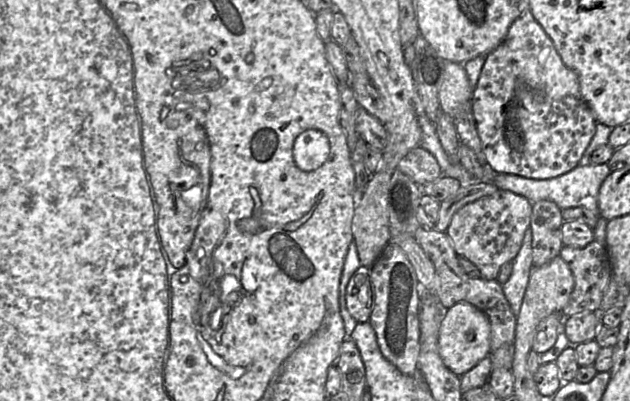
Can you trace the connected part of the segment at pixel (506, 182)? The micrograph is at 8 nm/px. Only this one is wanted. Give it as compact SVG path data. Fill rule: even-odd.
M581 163L571 171L550 179L532 179L513 174L495 174L493 183L499 190L508 190L514 194L523 196L534 203L541 200L550 200L561 209L584 207L594 213L598 213L598 193L601 184L611 173L607 163L592 165Z

